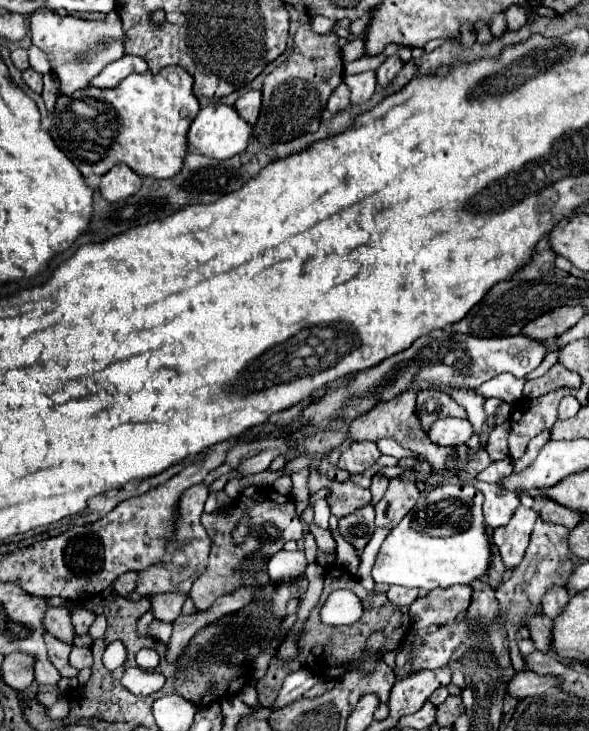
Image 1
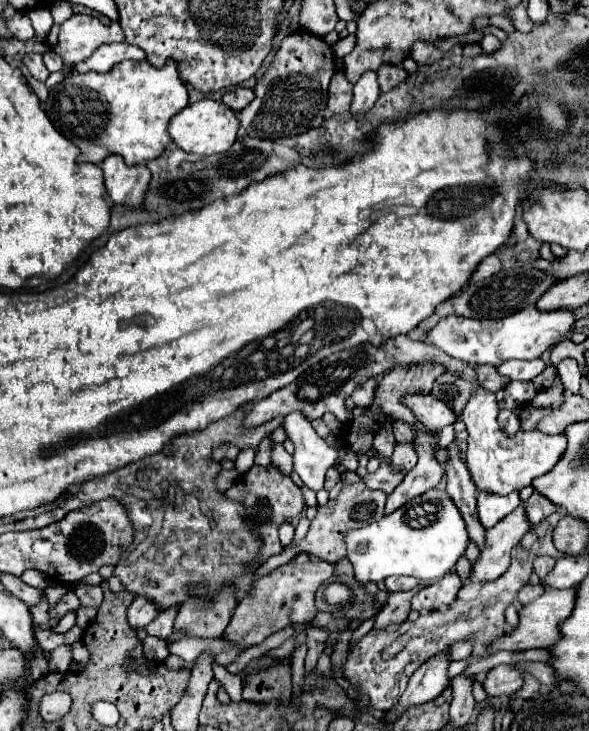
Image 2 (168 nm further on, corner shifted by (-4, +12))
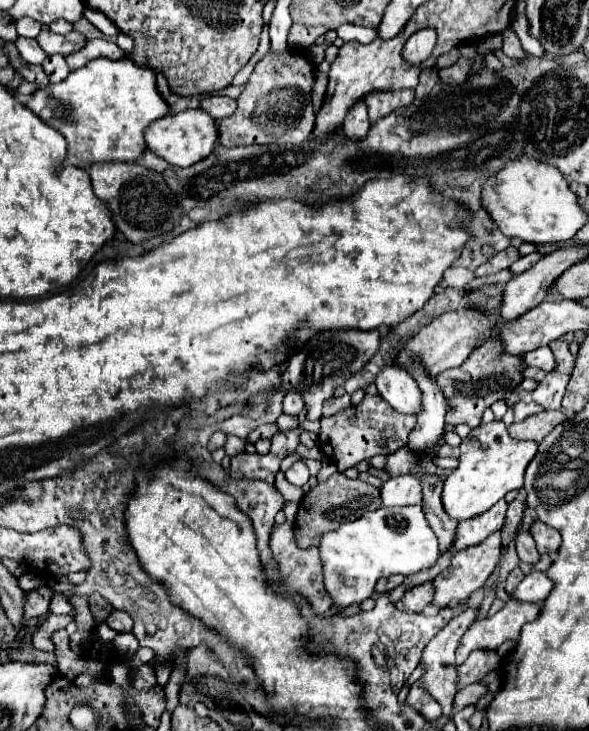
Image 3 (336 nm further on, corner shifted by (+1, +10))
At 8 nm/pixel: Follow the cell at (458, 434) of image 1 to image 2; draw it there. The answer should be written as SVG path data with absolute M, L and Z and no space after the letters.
M406 394L404 406L412 410L420 424L432 430L442 430L444 426L456 422L454 412L444 402L432 398L430 394Z

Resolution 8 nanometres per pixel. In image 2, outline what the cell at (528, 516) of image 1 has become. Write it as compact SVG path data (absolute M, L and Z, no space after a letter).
M520 504L516 512L510 512L500 524L486 532L486 544L480 550L480 560L470 570L470 582L490 582L496 580L508 566L512 558L512 548L530 530L530 524Z

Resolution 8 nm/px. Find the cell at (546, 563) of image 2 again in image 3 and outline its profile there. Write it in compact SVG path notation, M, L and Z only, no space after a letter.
M527 532L517 534L517 554L519 554L521 562L525 562L529 566L535 566L539 562L541 554L537 552L537 546L535 546L535 540L531 534L527 534Z

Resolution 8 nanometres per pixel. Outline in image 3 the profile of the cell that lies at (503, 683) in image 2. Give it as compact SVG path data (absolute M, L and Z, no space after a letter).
M481 682L469 684L469 686L465 686L463 690L457 692L457 696L455 696L455 708L459 710L459 708L463 708L467 704L477 704L477 700L481 696L485 696L487 692L489 692L489 688L485 684L481 684Z

